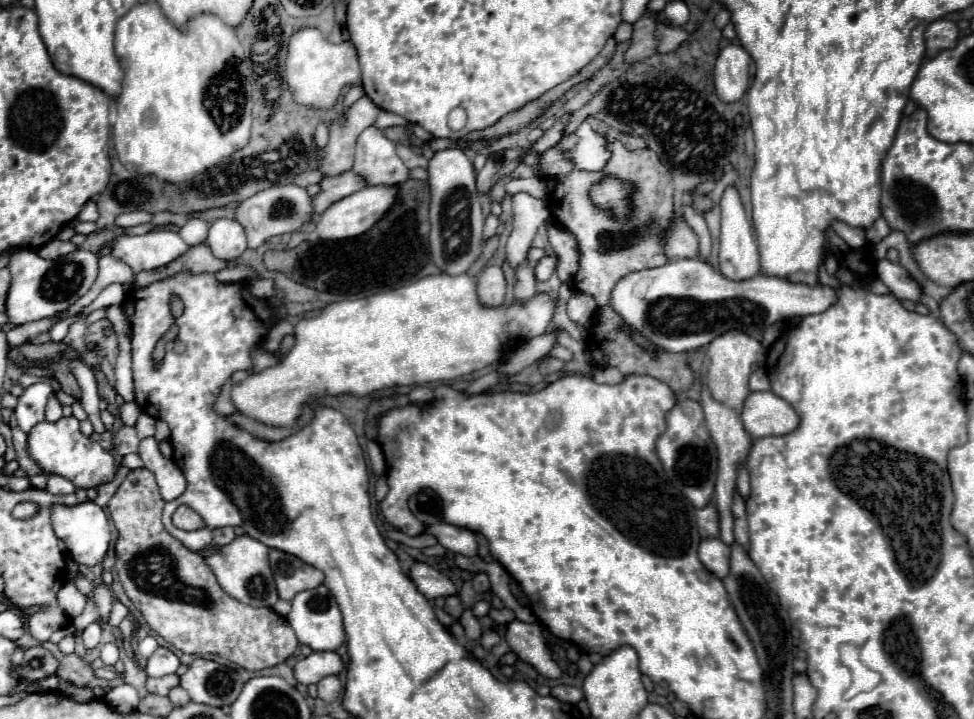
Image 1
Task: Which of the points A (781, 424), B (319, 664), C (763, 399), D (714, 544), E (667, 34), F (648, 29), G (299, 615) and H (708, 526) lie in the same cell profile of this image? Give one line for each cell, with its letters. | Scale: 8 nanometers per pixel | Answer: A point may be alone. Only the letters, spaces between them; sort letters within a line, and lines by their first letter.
A C
B
D
E
F
G
H

